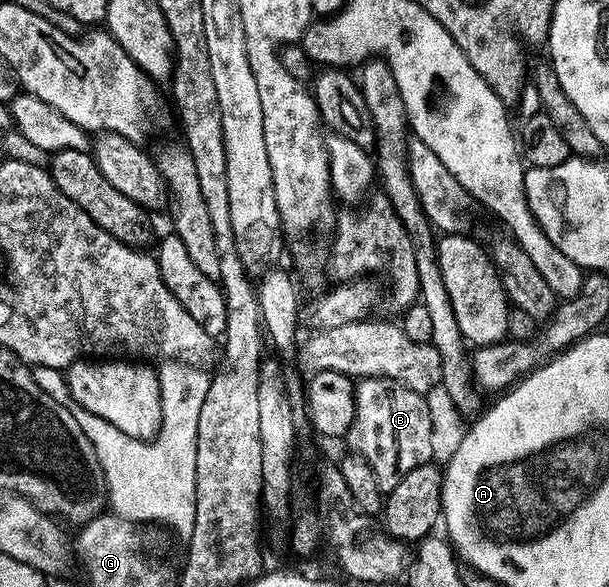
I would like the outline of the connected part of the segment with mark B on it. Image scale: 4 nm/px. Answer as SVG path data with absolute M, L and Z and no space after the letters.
M383 377L358 379L355 418L347 433L348 451L362 456L370 464L381 490L390 490L409 471L433 460L431 417L424 395Z

